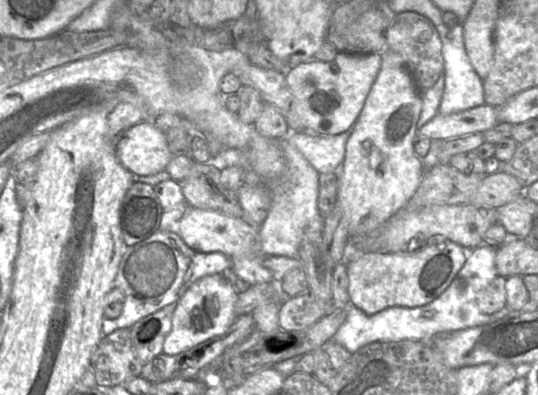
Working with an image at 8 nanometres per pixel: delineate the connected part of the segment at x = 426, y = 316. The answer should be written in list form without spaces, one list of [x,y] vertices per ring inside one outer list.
[[[482,244],[468,250],[464,266],[458,272],[447,289],[434,301],[419,307],[389,307],[376,314],[368,315],[350,305],[345,322],[337,330],[333,341],[344,346],[351,354],[373,342],[394,342],[401,340],[418,340],[430,342],[437,334],[454,333],[466,328],[493,323],[520,311],[513,311],[505,306],[493,314],[483,314],[477,305],[479,293],[497,276],[496,249]]]

